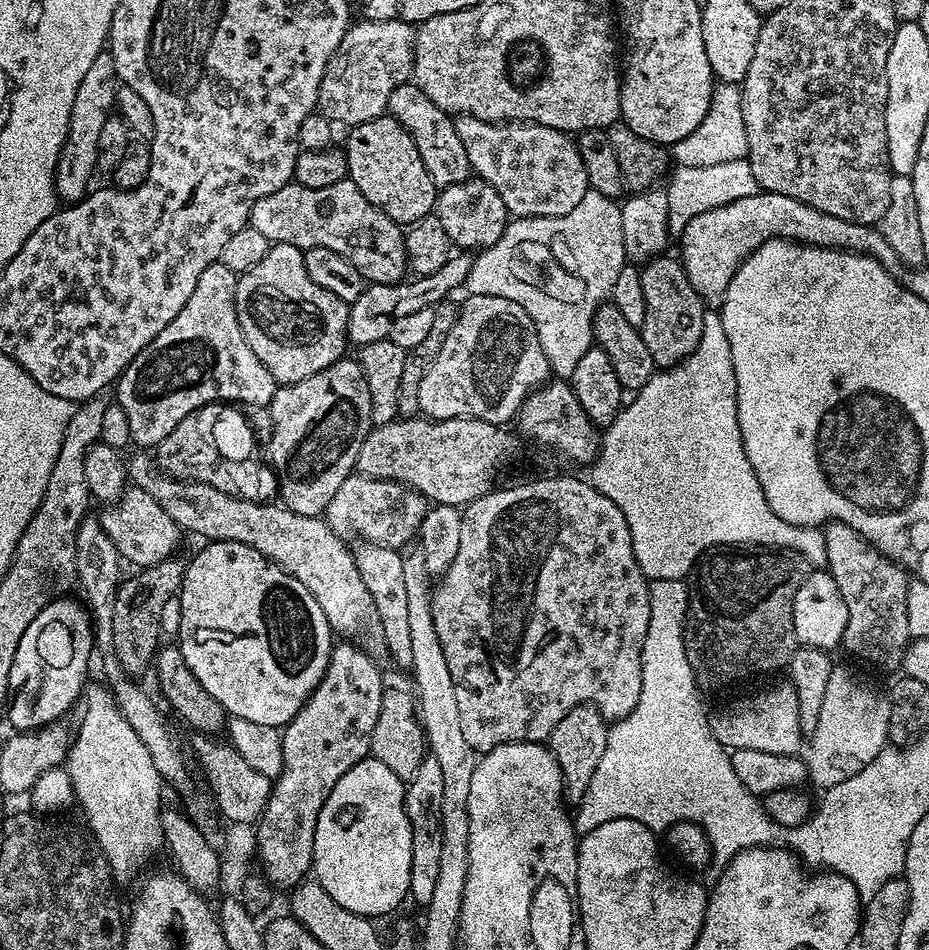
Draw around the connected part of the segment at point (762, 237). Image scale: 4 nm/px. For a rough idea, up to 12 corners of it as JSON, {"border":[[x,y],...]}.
{"border":[[758,191],[698,214],[679,235],[690,286],[723,304],[771,240],[861,252],[896,274],[879,227]]}

